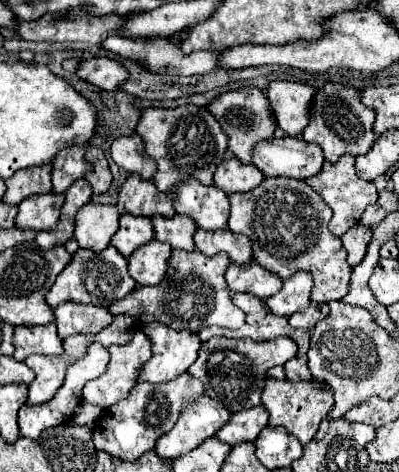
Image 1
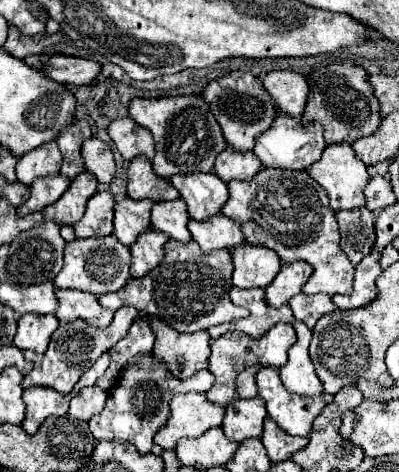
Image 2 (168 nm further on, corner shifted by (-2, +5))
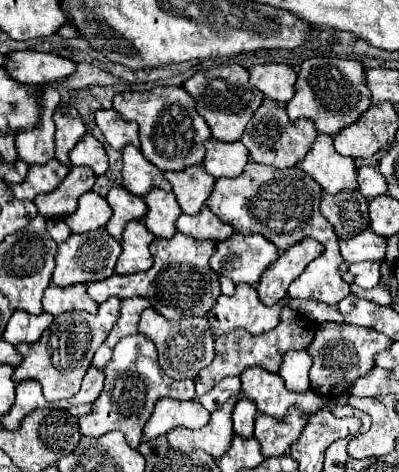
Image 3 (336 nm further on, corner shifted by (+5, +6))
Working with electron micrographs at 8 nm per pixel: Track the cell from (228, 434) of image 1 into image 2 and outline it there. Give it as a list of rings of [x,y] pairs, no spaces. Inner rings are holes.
[[[260,396],[250,400],[238,400],[226,406],[222,430],[234,442],[242,442],[246,438],[260,438],[264,418],[266,406]]]

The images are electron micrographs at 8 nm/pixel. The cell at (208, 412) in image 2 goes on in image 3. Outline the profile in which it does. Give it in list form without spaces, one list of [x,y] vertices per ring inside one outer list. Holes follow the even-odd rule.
[[[161,399],[157,401],[153,415],[145,423],[143,435],[145,439],[157,439],[159,435],[167,435],[175,427],[199,429],[209,423],[211,413],[195,399],[177,401],[177,399]]]

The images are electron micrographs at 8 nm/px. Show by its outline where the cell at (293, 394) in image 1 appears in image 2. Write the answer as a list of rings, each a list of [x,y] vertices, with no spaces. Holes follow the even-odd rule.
[[[260,368],[256,374],[256,386],[258,394],[266,400],[268,414],[282,430],[296,436],[308,436],[314,418],[334,400],[334,396],[328,394],[300,396],[288,392],[278,376],[278,368]]]

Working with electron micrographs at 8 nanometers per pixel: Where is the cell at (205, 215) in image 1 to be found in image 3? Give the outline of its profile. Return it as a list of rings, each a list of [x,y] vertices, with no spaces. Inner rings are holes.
[[[189,167],[177,173],[165,173],[165,177],[169,179],[169,183],[173,185],[173,193],[183,209],[183,213],[187,215],[197,215],[201,211],[201,207],[207,203],[211,189],[215,185],[215,177],[209,177],[209,173],[205,173],[205,167]]]

